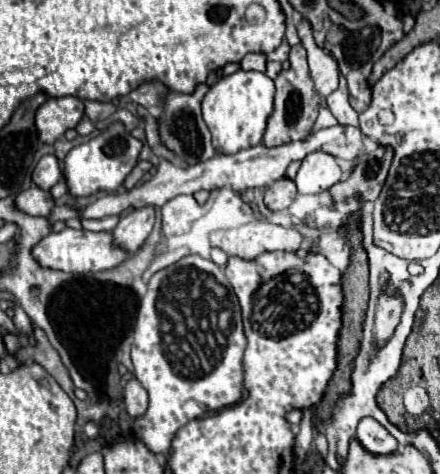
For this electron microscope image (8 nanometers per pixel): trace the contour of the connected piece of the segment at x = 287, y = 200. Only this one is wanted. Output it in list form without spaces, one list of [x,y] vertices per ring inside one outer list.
[[[282,178],[282,180],[278,180],[278,182],[274,182],[272,186],[266,188],[264,204],[266,204],[268,210],[282,210],[282,208],[292,204],[296,194],[298,194],[298,190],[296,190],[294,180]]]

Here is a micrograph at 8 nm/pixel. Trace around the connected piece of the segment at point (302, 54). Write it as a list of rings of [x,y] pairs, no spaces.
[[[298,44],[290,50],[290,68],[282,70],[276,78],[276,98],[274,98],[274,110],[268,118],[266,124],[266,132],[262,138],[262,144],[266,148],[274,148],[274,146],[282,146],[282,144],[290,144],[290,142],[298,142],[304,140],[310,132],[312,126],[318,118],[318,110],[320,110],[320,94],[314,88],[314,82],[310,78],[308,72],[308,64],[306,64],[306,50]]]

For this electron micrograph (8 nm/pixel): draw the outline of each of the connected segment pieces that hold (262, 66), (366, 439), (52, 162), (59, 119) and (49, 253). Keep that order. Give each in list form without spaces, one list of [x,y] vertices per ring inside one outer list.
[[[246,54],[240,62],[242,70],[258,70],[264,72],[266,70],[266,56],[264,54]]]
[[[364,418],[358,424],[356,438],[362,444],[362,448],[374,456],[388,456],[400,450],[398,442],[374,418]]]
[[[42,156],[34,168],[32,182],[42,190],[50,190],[60,180],[60,176],[62,176],[62,170],[56,156]]]
[[[62,96],[62,98],[48,98],[36,110],[36,130],[38,140],[44,144],[54,144],[64,136],[68,128],[76,128],[84,114],[84,104],[80,98]]]
[[[64,228],[60,232],[50,232],[38,244],[32,246],[32,256],[40,268],[62,270],[62,272],[104,272],[122,264],[128,254],[124,250],[112,248],[112,234],[88,232]]]

